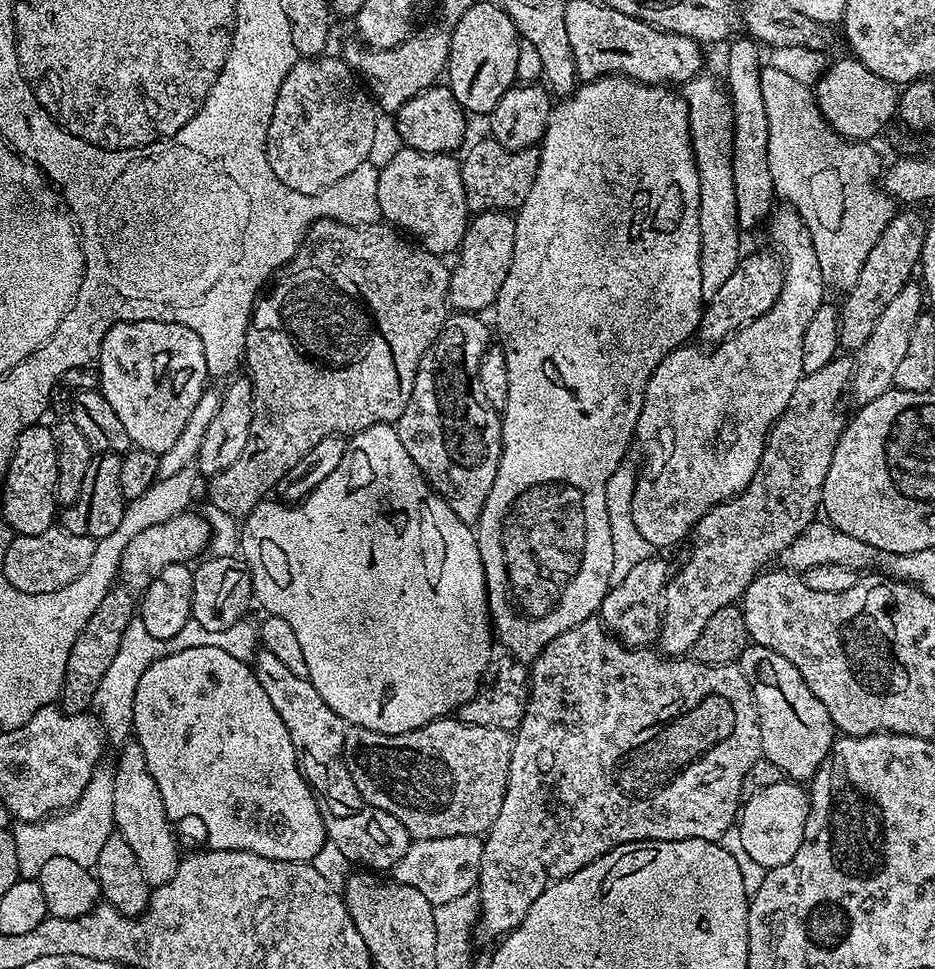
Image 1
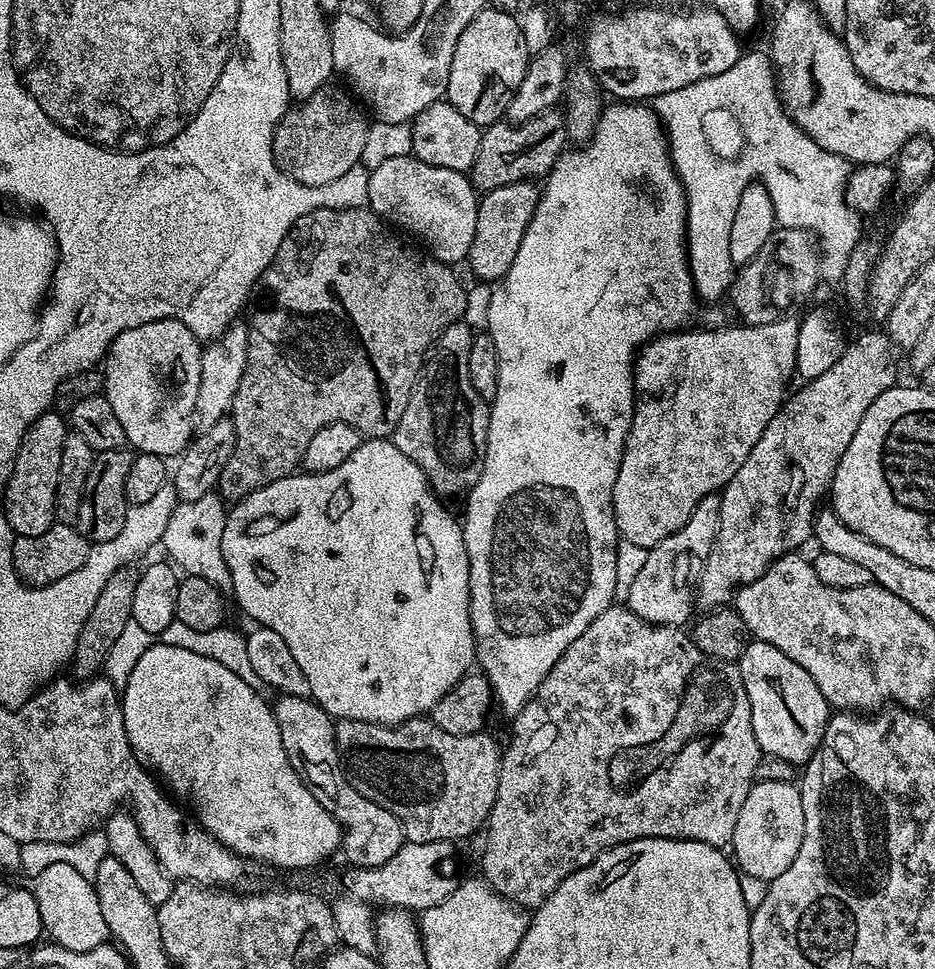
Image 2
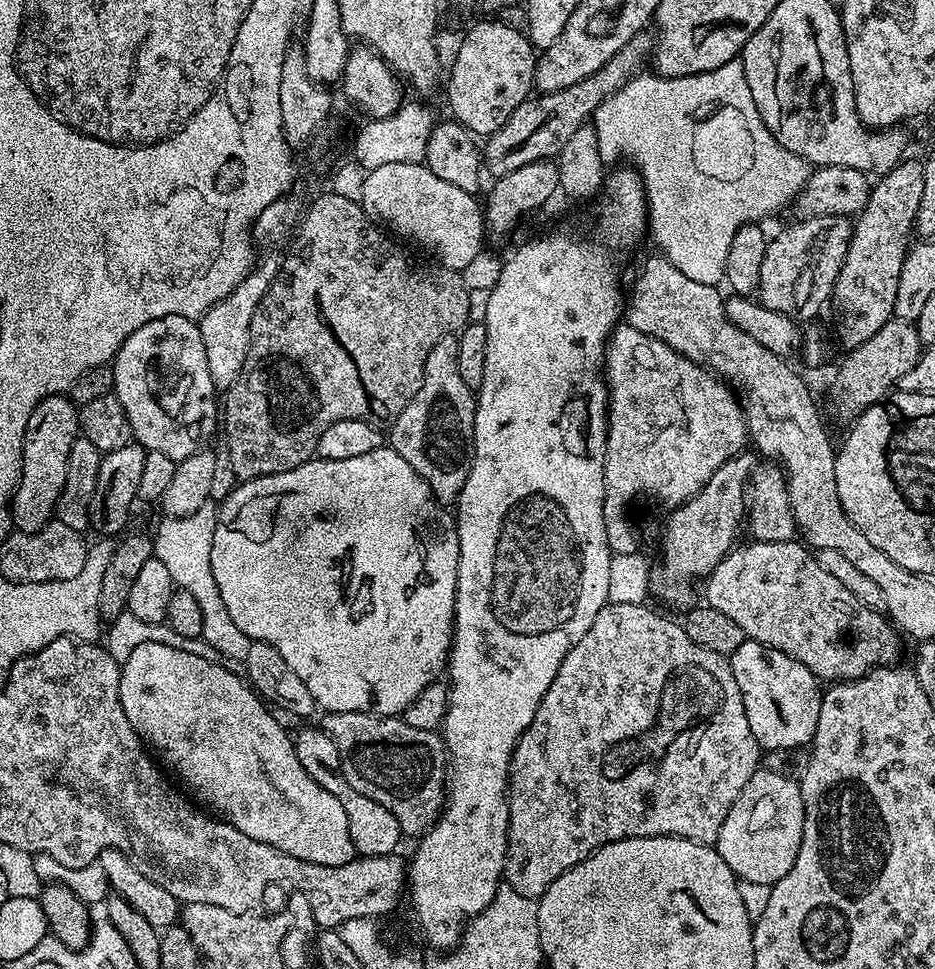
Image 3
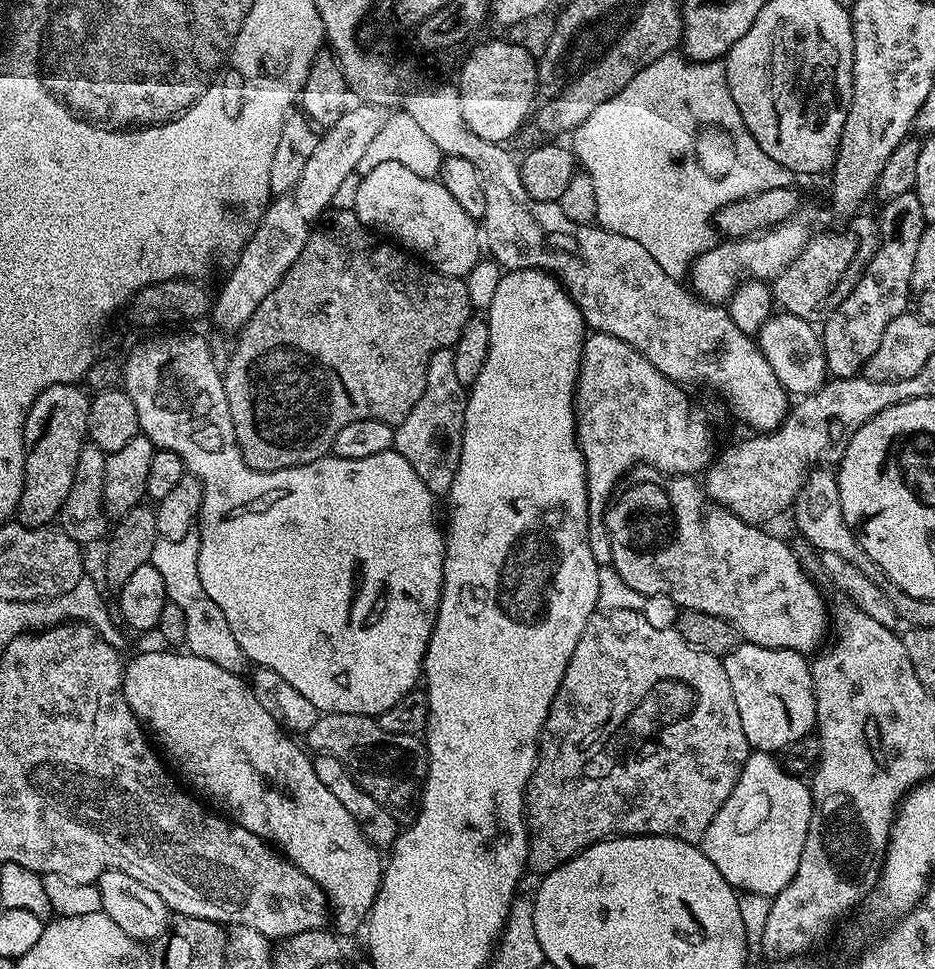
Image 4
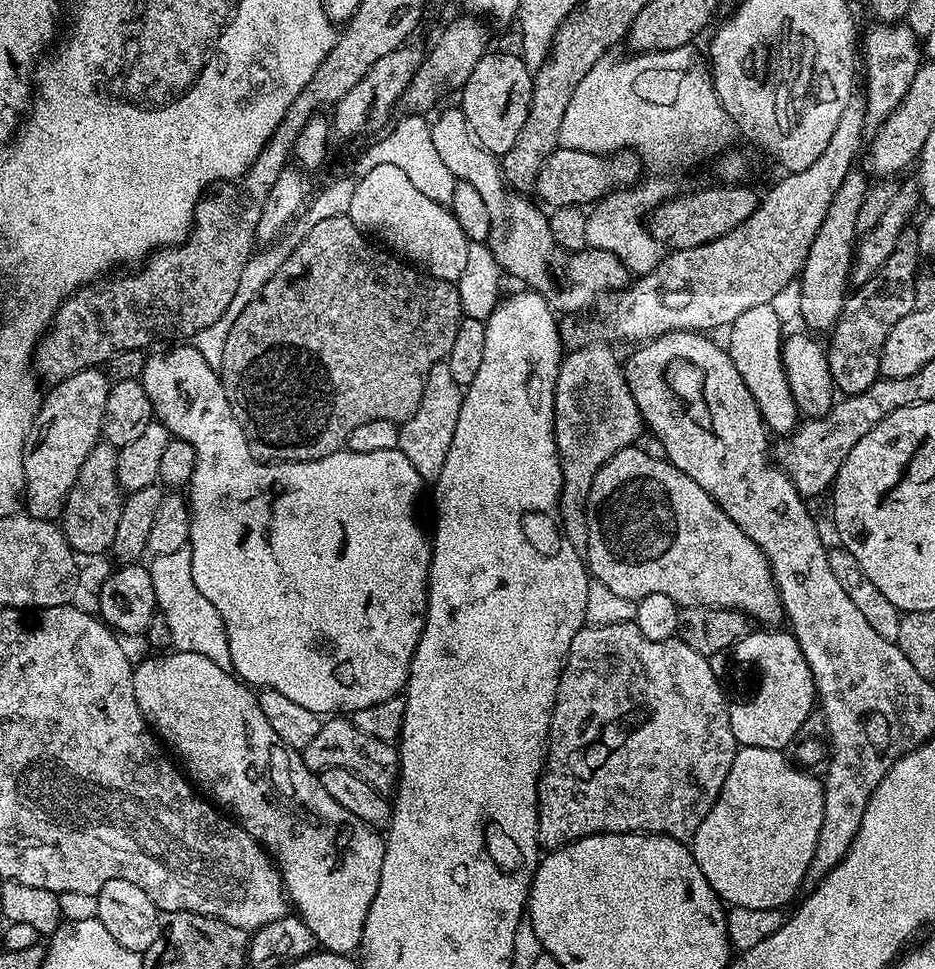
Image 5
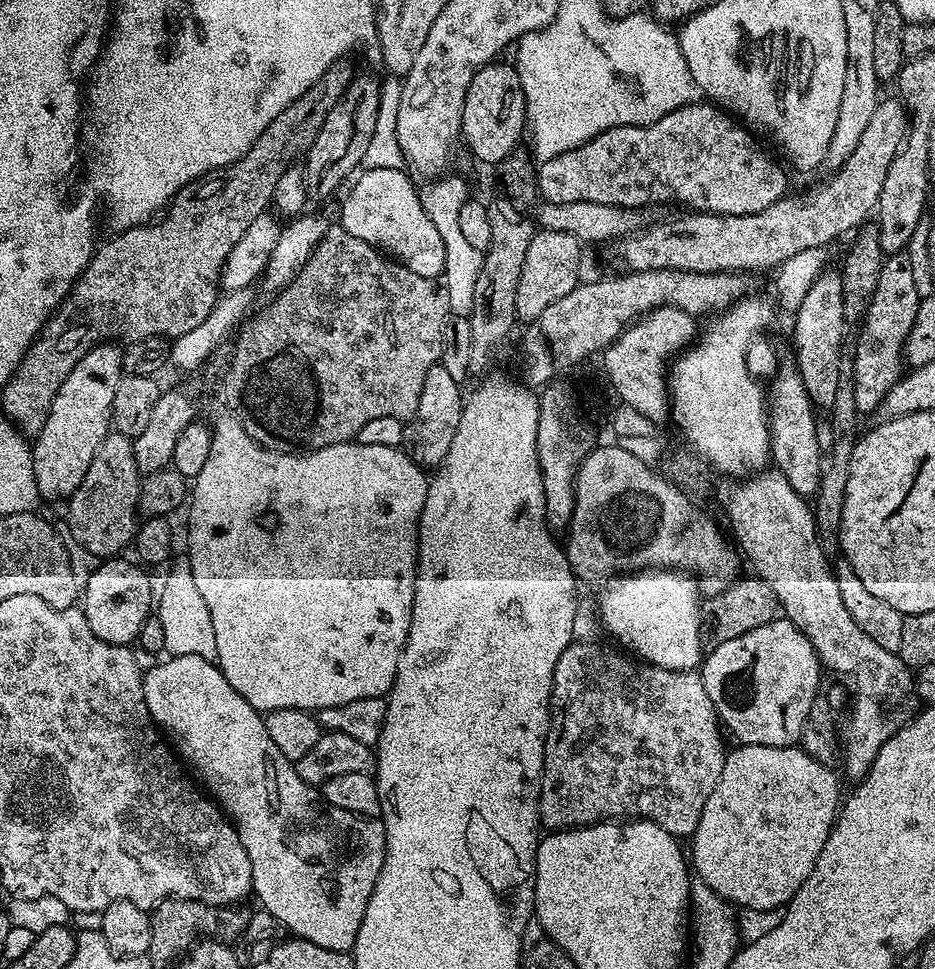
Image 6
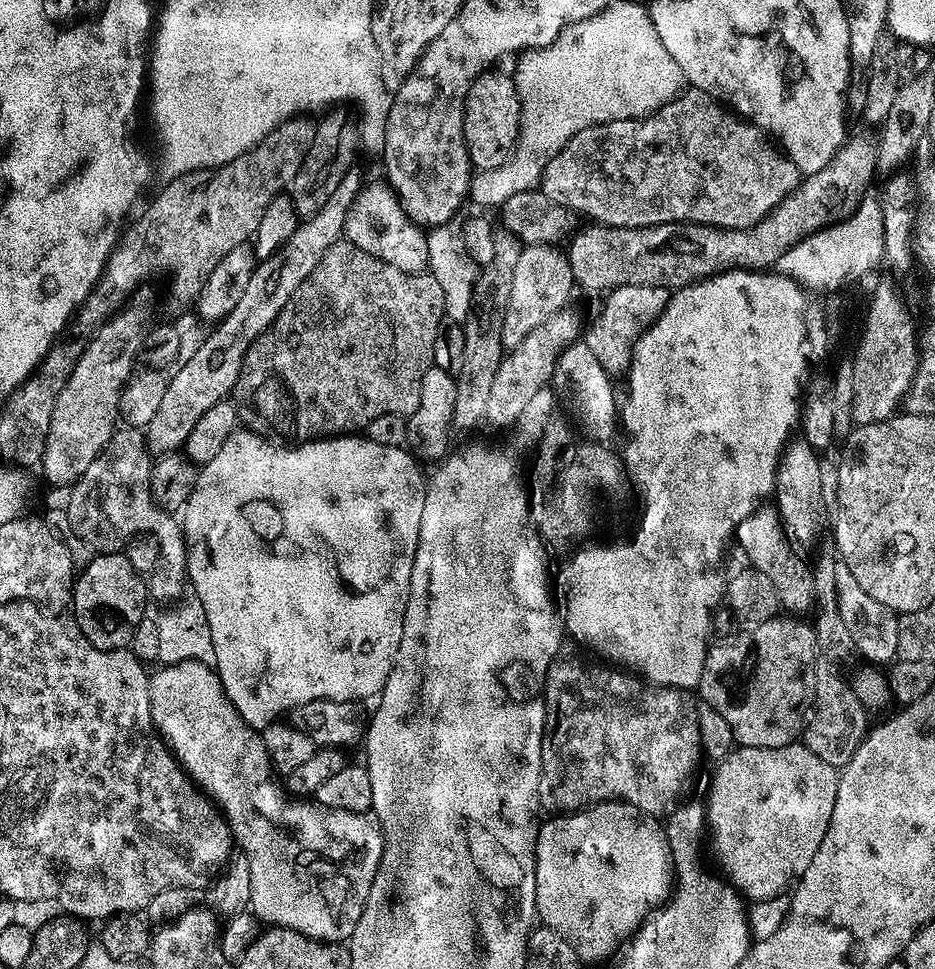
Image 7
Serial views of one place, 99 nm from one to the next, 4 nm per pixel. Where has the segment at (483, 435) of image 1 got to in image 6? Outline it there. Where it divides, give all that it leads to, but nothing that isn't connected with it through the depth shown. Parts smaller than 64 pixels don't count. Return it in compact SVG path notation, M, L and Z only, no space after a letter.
M441 364L430 366L430 371L426 374L426 382L422 382L422 395L418 398L418 410L414 410L412 419L407 421L404 426L404 443L402 448L413 462L419 464L425 470L439 468L450 450L450 445L454 443L454 434L458 430L458 422L462 418L462 410L464 409L464 401L466 399L465 393L463 391L460 393L460 388L462 388L461 381L450 378L446 366Z

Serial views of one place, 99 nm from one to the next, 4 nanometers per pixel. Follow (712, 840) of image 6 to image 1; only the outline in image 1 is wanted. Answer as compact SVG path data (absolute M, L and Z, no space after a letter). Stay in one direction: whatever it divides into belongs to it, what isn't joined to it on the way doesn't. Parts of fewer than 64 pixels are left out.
M785 778L778 782L778 786L769 786L767 790L762 790L743 801L738 813L738 827L741 830L742 843L744 843L747 854L766 869L777 868L790 862L794 854L798 854L798 846L802 846L808 817L808 792L800 788L803 787L799 783Z

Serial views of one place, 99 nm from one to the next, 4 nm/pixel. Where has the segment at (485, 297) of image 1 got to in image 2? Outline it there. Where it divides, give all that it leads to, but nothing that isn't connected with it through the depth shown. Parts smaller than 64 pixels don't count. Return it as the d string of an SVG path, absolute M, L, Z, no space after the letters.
M530 180L498 186L498 190L490 190L479 197L474 242L470 242L466 261L474 275L496 282L508 273L510 262L514 262L514 254L518 254L518 246L522 246L522 234L526 234L526 226L530 226L530 218L534 216L539 201L540 188Z

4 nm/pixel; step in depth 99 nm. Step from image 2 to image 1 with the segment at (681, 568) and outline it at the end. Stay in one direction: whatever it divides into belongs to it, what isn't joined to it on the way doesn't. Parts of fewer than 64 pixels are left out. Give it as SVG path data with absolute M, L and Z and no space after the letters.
M650 558L640 562L619 582L608 589L606 598L602 598L599 617L605 628L629 648L647 648L657 643L660 635L660 618L664 603L664 587L670 579L670 567L664 560Z

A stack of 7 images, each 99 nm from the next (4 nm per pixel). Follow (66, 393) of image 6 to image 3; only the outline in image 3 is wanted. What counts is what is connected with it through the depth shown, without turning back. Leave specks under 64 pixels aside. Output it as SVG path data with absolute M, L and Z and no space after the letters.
M67 395L47 396L30 414L24 435L22 474L12 495L10 511L17 532L37 532L52 523L56 503L66 482L66 461L70 459L70 446L80 435L80 413Z

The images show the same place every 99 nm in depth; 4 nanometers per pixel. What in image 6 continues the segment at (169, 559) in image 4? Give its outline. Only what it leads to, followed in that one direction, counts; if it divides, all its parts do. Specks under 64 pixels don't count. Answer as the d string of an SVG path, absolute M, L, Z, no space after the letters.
M187 558L171 561L168 573L164 576L164 585L159 585L158 599L154 604L154 614L162 622L162 630L166 633L164 652L168 656L197 656L215 662L218 658L218 642L214 639L214 622L210 622L210 610L206 610L206 602L194 582L192 567Z

